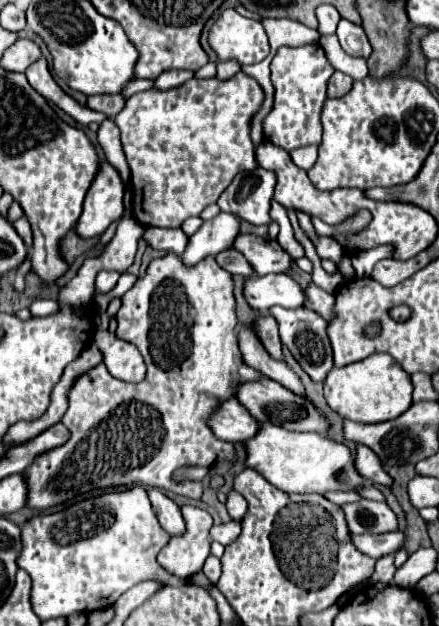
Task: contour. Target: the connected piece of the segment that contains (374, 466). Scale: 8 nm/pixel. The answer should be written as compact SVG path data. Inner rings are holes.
M362 444L356 446L354 464L356 464L356 472L360 472L360 476L364 476L366 480L374 484L384 484L384 486L392 484L392 478L384 472L378 456L368 446L362 446Z

